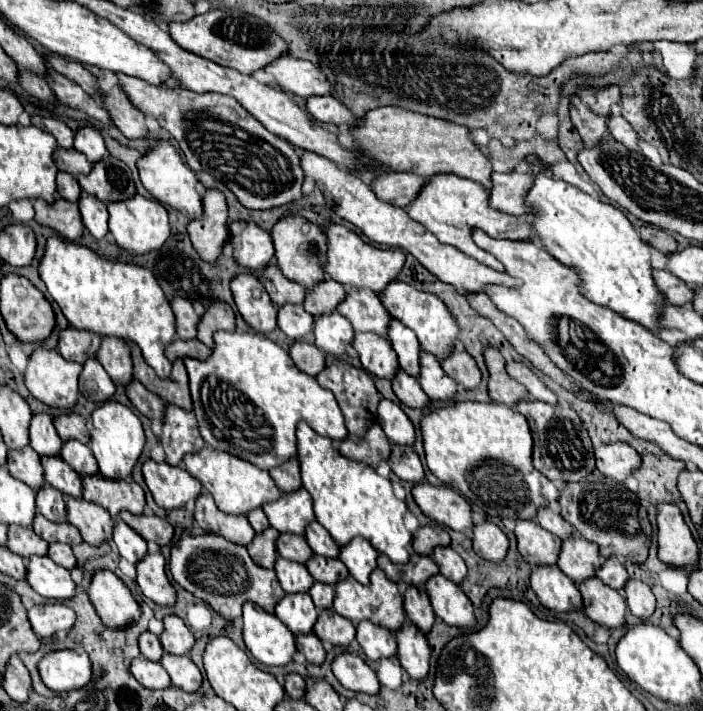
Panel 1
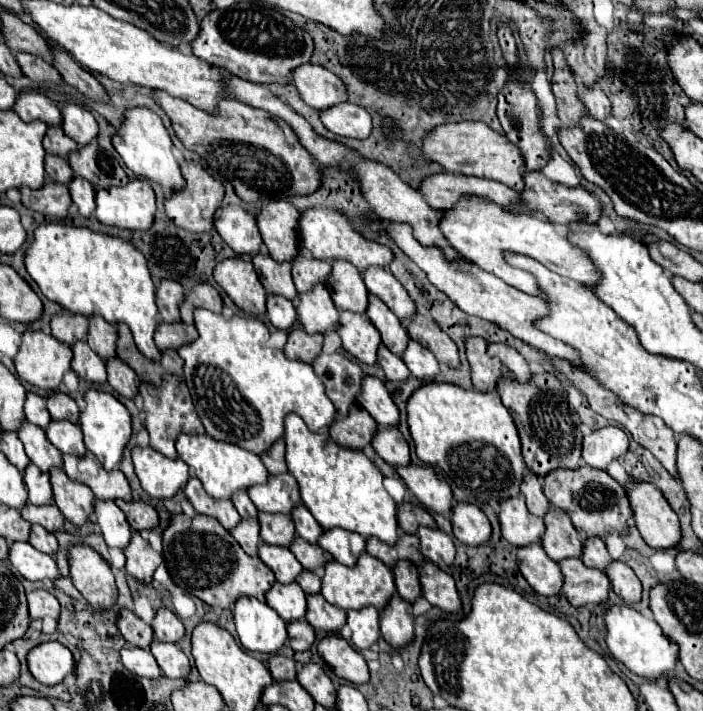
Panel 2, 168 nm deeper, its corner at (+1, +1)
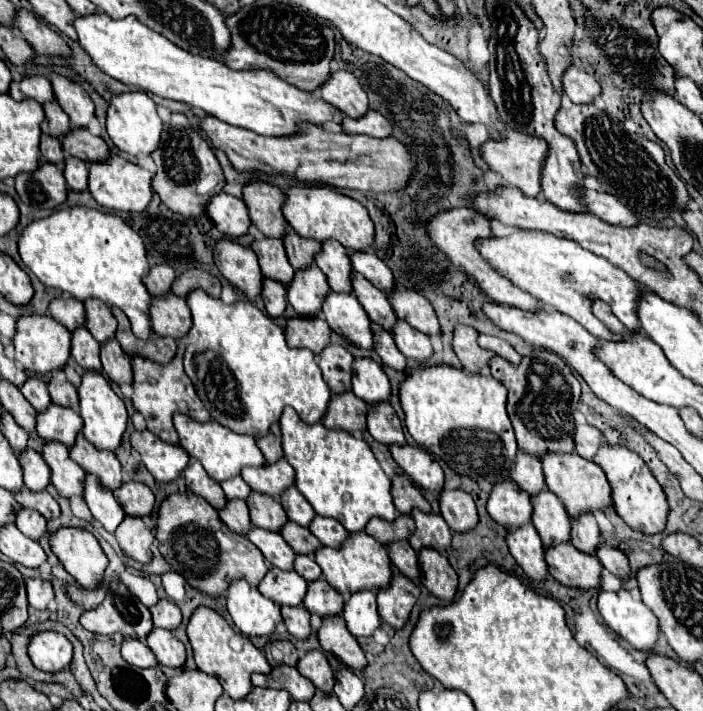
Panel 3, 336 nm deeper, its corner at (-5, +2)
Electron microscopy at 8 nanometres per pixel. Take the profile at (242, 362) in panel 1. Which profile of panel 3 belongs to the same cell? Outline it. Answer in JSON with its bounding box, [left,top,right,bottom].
[185,288,331,438]

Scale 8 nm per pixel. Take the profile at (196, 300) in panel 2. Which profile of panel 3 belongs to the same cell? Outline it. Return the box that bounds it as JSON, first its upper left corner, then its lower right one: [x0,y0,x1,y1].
[171,270,221,298]

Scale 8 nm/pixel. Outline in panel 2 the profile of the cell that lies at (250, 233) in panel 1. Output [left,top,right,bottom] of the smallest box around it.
[215,205,263,255]

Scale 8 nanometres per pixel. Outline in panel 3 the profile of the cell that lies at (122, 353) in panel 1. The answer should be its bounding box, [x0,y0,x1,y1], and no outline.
[85,300,117,342]

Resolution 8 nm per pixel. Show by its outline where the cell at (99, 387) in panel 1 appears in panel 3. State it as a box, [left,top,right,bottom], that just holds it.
[71,326,101,370]

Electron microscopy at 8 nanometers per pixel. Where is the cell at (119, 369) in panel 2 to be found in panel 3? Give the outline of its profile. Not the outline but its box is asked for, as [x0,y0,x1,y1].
[101,338,133,384]

